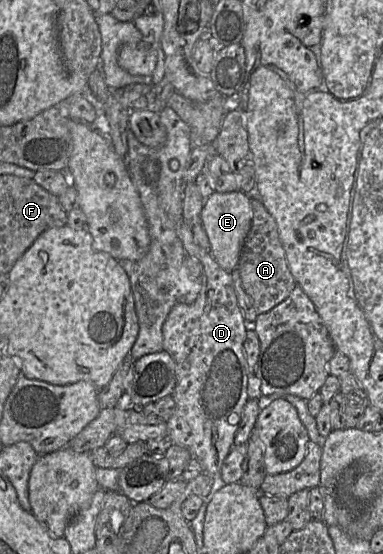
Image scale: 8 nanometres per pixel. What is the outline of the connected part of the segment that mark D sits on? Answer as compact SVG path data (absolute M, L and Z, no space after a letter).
M183 218L176 225L176 233L186 255L198 259L202 264L202 287L193 303L176 303L162 326L163 349L173 358L176 371L176 384L172 392L176 406L174 414L166 422L167 440L169 443L188 449L201 464L202 473L219 479L222 463L234 446L234 437L241 420L241 413L249 399L248 373L243 351L247 329L237 303L230 271L222 269L211 253L195 242L191 227L184 222Z

